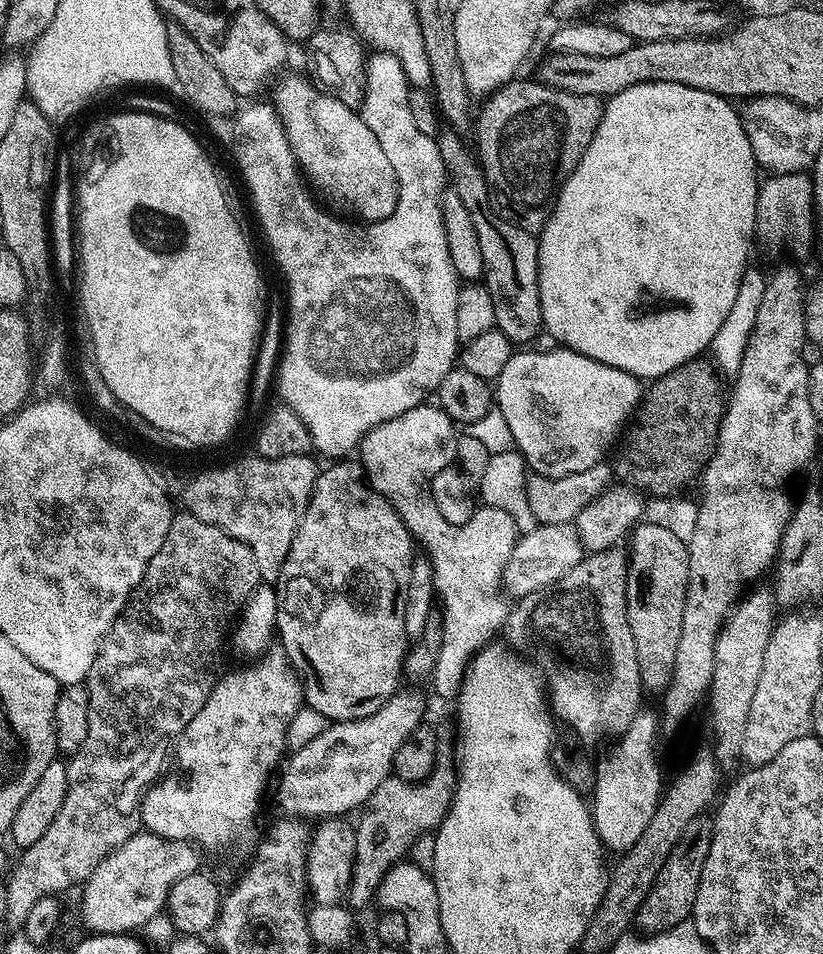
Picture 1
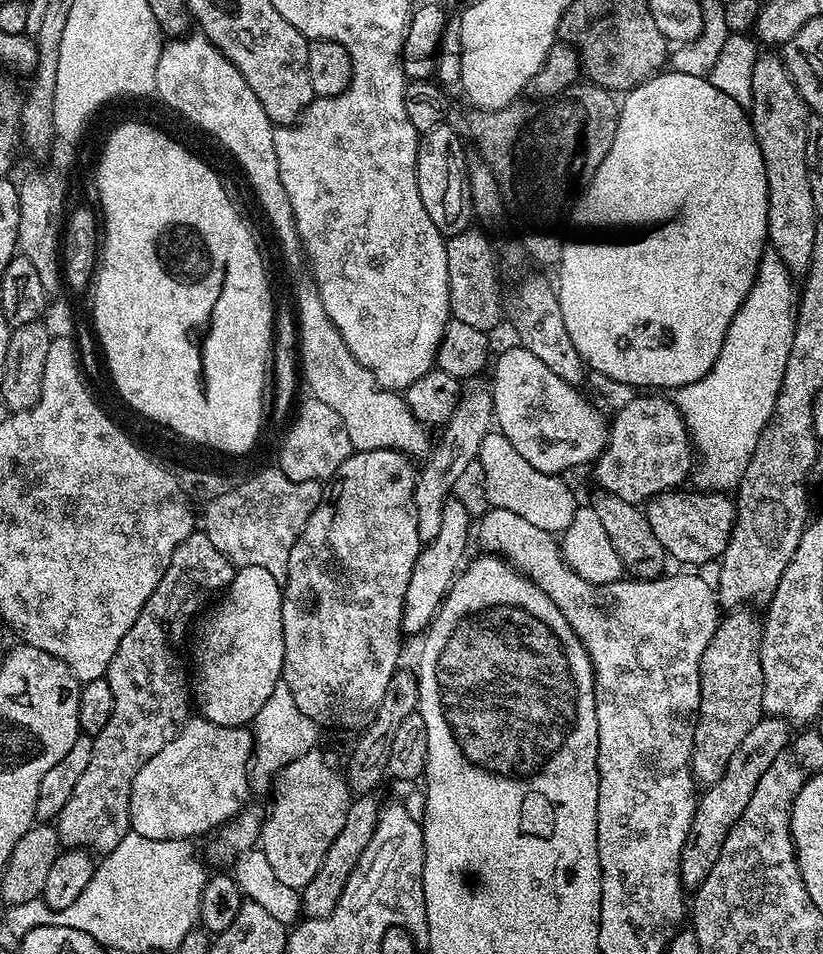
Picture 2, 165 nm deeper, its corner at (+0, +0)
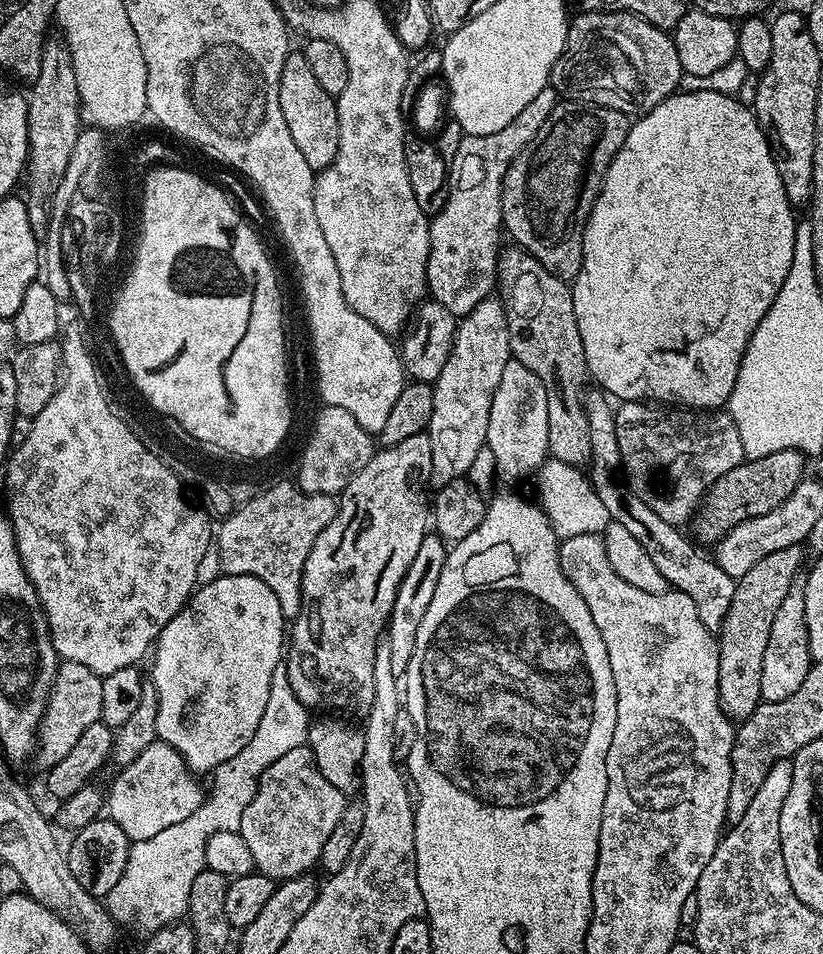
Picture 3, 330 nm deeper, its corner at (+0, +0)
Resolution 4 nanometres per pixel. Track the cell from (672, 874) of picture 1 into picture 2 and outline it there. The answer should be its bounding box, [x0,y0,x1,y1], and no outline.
[680,718,790,890]

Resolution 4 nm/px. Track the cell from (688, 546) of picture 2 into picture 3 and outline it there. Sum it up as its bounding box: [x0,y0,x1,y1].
[690,448,805,546]

